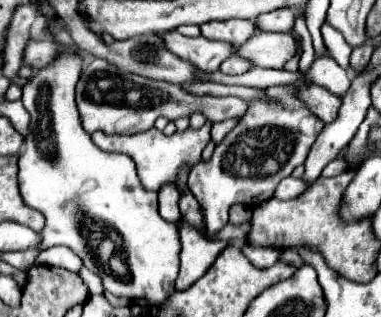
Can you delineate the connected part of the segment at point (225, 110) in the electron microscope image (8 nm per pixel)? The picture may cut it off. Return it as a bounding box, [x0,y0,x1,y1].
[76,58,250,134]

